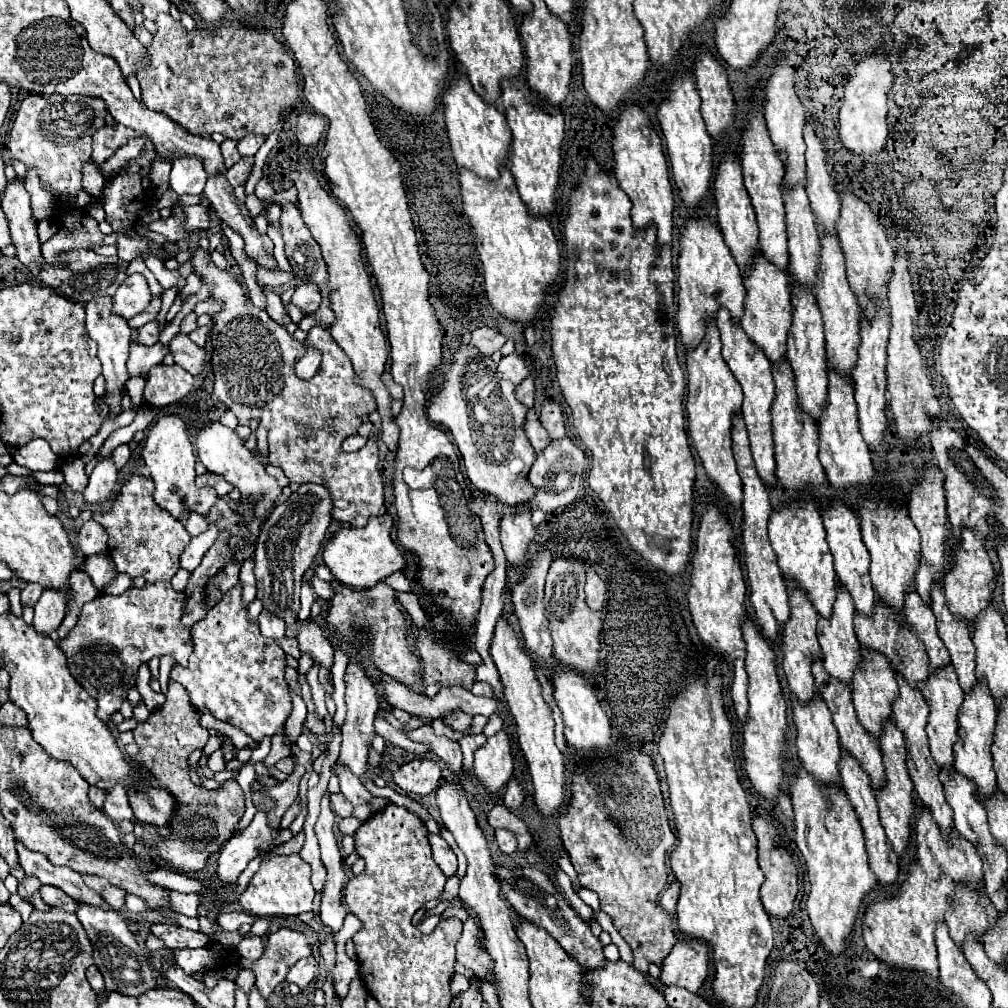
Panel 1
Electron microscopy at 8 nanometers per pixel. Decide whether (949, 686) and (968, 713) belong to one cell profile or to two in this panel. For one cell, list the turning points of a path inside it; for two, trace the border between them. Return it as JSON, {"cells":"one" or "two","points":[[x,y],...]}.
{"cells":"two","points":[[953,771],[953,748],[955,742],[957,742],[958,740],[957,716],[959,706],[961,706],[961,704],[963,703],[965,697],[964,692]]}

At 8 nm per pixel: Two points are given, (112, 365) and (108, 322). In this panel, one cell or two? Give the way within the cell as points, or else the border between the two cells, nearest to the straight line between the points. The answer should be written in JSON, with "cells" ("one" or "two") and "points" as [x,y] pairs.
{"cells":"one","points":[[109,365],[108,363]]}

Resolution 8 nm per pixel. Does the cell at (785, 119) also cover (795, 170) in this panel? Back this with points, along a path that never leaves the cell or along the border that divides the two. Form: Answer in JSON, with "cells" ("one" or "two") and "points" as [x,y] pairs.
{"cells":"one","points":[[794,145]]}

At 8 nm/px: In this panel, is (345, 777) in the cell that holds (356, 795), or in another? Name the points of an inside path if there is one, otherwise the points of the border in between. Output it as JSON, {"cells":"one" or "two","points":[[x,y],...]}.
{"cells":"one","points":[[348,787]]}

